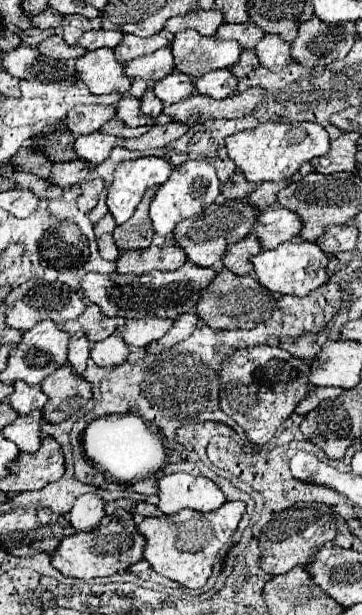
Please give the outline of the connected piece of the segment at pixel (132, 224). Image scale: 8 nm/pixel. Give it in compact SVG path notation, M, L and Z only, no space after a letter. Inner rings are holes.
M158 185L150 187L144 193L142 201L138 203L136 213L126 223L116 227L114 241L116 241L118 249L146 249L150 245L154 229L152 229L152 221L148 215L148 207L150 207L150 201L154 199L156 189L160 189L160 187Z

